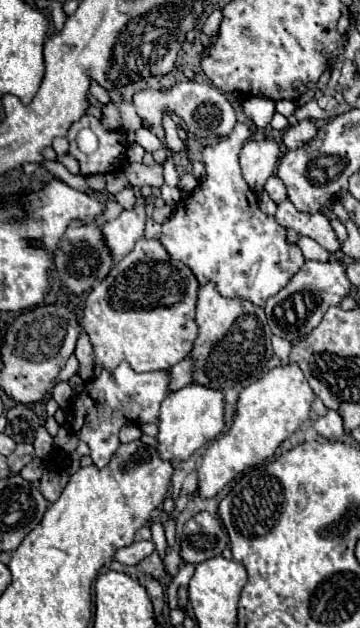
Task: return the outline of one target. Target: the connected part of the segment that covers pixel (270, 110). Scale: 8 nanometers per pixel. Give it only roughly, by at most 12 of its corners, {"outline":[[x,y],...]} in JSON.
{"outline":[[248,97],[243,104],[254,127],[270,125],[276,109],[266,97]]}

